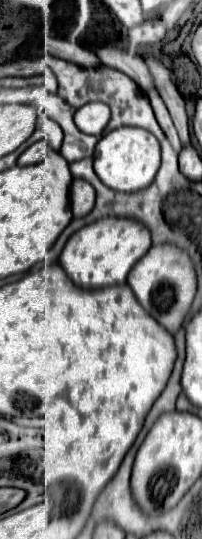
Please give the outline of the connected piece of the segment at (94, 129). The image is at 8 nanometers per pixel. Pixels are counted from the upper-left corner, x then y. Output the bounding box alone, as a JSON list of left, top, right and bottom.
[74,102,110,134]

